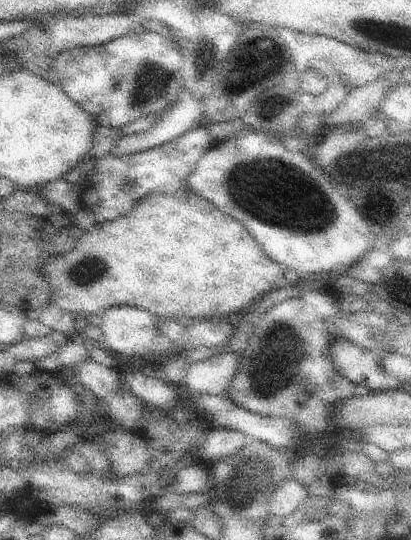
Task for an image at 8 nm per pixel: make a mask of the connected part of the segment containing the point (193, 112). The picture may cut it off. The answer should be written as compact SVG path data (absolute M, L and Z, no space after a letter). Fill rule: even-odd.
M187 88L179 93L179 101L164 115L154 119L148 130L129 134L112 147L113 157L135 155L155 146L183 137L187 131L201 127L202 101Z

